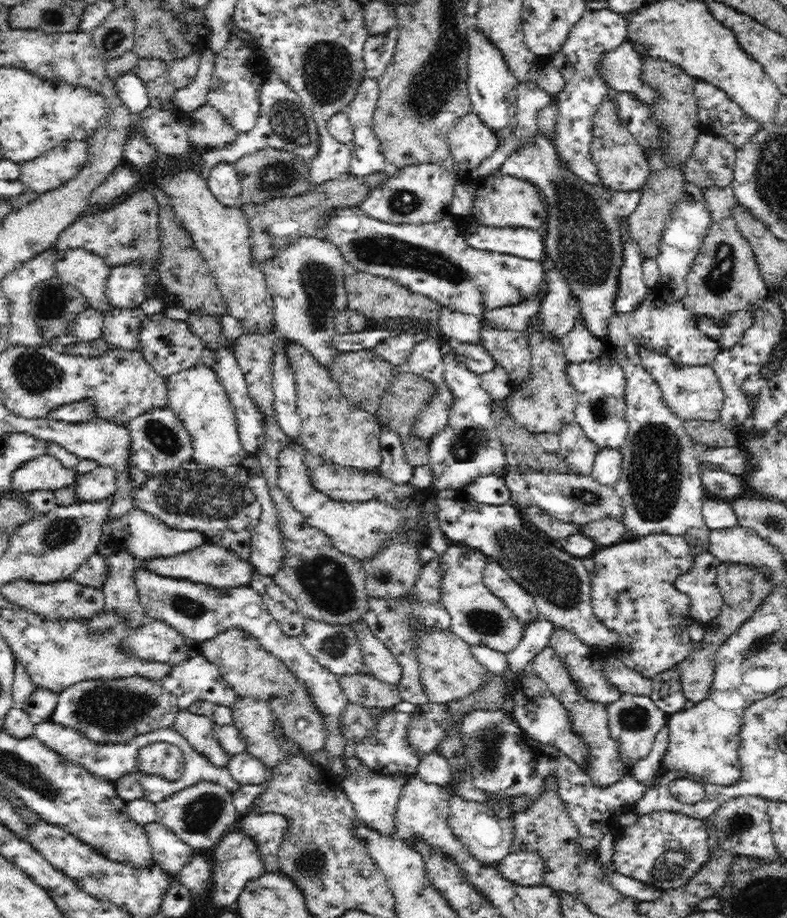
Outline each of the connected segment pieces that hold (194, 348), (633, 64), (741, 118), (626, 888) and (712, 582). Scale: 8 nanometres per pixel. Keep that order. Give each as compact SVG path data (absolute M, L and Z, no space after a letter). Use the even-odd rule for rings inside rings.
M144 318L141 322L139 333L136 337L137 352L143 354L143 358L152 369L166 378L170 374L180 372L184 368L190 368L200 360L205 360L211 367L214 366L214 354L208 349L204 341L196 334L188 334L188 326L184 322L172 322L166 318Z
M628 40L613 49L603 50L595 62L595 76L610 90L610 93L634 91L641 102L653 99L653 92L639 84L641 57Z
M700 80L696 92L702 121L701 130L718 133L738 148L744 139L761 127L758 119L747 113L729 92L718 85Z
M610 832L602 840L599 856L597 857L604 881L608 882L620 896L627 900L635 899L640 902L652 902L656 898L660 898L663 891L657 889L653 884L644 884L630 876L621 874L616 869L613 858L614 846L615 838Z
M712 553L702 554L693 559L693 565L678 580L681 590L689 596L689 611L696 623L707 625L722 610L724 595L718 586L720 564Z

